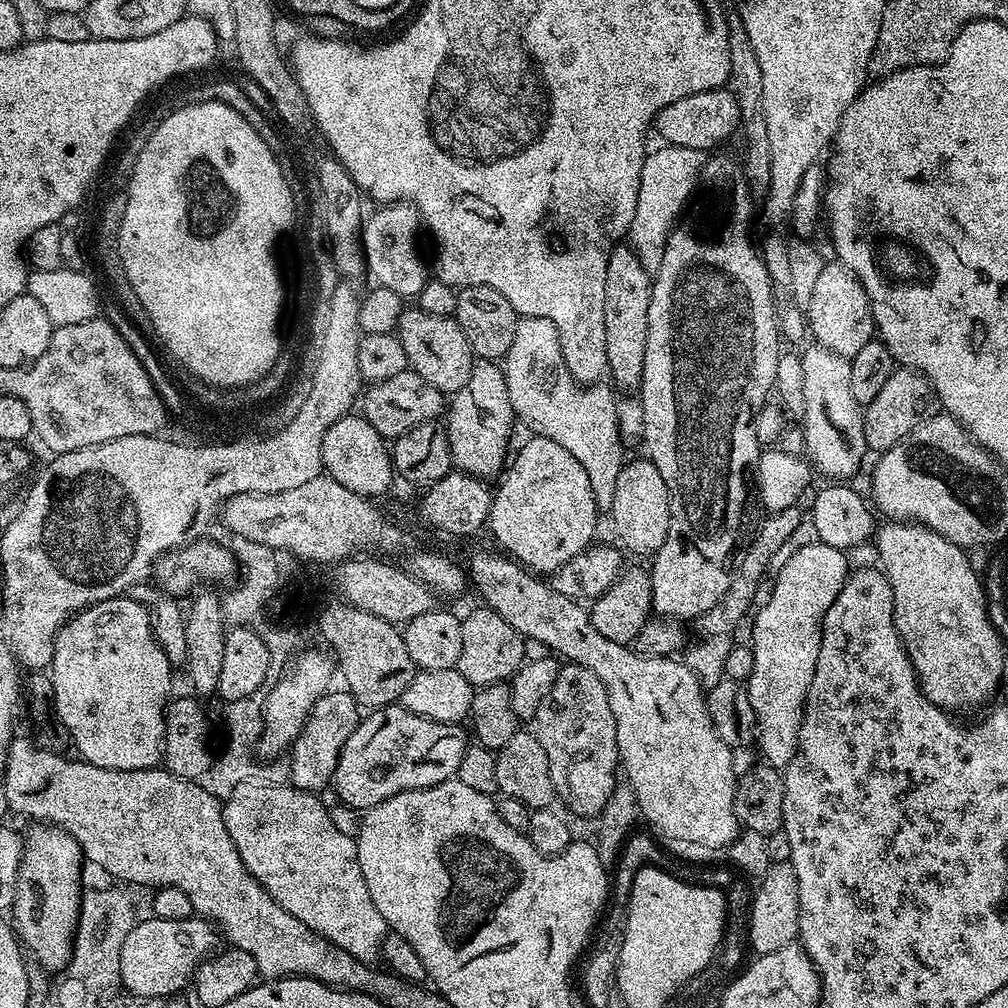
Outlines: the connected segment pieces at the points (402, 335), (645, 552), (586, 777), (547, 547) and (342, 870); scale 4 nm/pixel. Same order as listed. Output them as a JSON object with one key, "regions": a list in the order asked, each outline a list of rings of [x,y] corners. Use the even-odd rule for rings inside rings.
{"regions":[[[[408,306],[400,316],[395,335],[399,337],[405,351],[407,367],[426,378],[430,386],[445,394],[455,394],[462,390],[462,386],[466,386],[472,373],[474,357],[470,342],[466,342],[466,334],[462,334],[456,319],[450,316],[438,318],[438,314],[426,314],[419,306]]],[[[641,458],[641,460],[629,459],[618,474],[614,482],[614,502],[610,509],[612,515],[612,528],[616,531],[619,547],[625,553],[633,552],[636,556],[651,558],[666,542],[666,530],[670,530],[670,498],[666,490],[666,482],[662,482],[662,474],[658,474],[658,466],[654,466],[651,460]]],[[[571,662],[561,667],[558,678],[542,706],[538,706],[534,717],[534,735],[542,742],[546,758],[550,762],[550,778],[559,803],[569,808],[573,817],[599,817],[603,812],[610,794],[618,787],[618,765],[620,751],[616,737],[616,719],[610,710],[610,698],[606,686],[586,666]]],[[[529,435],[527,439],[517,452],[515,449],[510,463],[499,477],[500,485],[495,485],[486,528],[492,531],[493,538],[505,548],[501,549],[517,564],[523,564],[533,574],[551,574],[566,566],[574,554],[585,552],[597,539],[598,509],[594,490],[590,490],[590,478],[586,478],[582,462],[578,462],[570,450],[558,446],[558,442],[550,442],[550,438]]],[[[259,779],[242,782],[242,786],[223,801],[226,830],[230,830],[230,838],[234,838],[234,846],[246,870],[267,890],[270,898],[274,898],[282,910],[294,914],[298,922],[306,922],[310,930],[334,942],[334,946],[346,950],[346,954],[365,962],[375,961],[375,956],[381,955],[382,942],[390,935],[390,929],[382,914],[378,914],[370,890],[366,890],[366,878],[362,878],[362,870],[356,861],[355,839],[334,826],[329,805],[324,805],[317,793],[303,792],[288,782],[260,783]]]]}

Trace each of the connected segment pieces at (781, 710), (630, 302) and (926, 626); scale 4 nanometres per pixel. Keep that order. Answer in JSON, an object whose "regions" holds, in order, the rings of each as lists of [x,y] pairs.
{"regions":[[[[819,542],[811,543],[794,549],[792,553],[789,551],[783,557],[784,565],[776,576],[776,585],[773,586],[768,601],[759,605],[760,613],[758,608],[755,613],[756,621],[752,624],[752,669],[748,672],[746,687],[756,719],[754,744],[767,763],[781,770],[787,768],[798,750],[804,703],[808,697],[810,682],[814,678],[814,666],[818,666],[818,646],[822,642],[822,622],[826,618],[826,610],[830,610],[830,602],[838,598],[838,590],[842,590],[850,575],[848,560],[844,557],[847,555],[841,549]]],[[[628,246],[613,247],[612,257],[606,266],[606,358],[608,372],[616,379],[615,387],[639,389],[642,366],[646,358],[646,334],[648,333],[648,311],[652,297],[653,277],[644,269],[636,253]]],[[[915,522],[881,523],[874,536],[875,544],[880,551],[879,567],[892,587],[894,626],[914,666],[920,689],[934,706],[949,714],[983,709],[1004,676],[1006,645],[988,617],[984,586],[978,573],[970,570],[967,551]]]]}

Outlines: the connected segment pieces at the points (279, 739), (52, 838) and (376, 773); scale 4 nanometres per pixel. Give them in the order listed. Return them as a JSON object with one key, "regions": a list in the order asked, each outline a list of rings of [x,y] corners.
{"regions":[[[[301,651],[279,673],[281,676],[276,685],[274,682],[267,689],[264,698],[264,731],[260,738],[259,747],[262,750],[264,748],[272,756],[278,755],[279,752],[287,753],[291,749],[312,707],[318,702],[318,698],[322,698],[324,693],[329,691],[331,684],[328,683],[332,680],[332,672],[334,676],[334,660],[327,651],[325,651],[326,653],[303,652]]],[[[36,822],[26,832],[26,855],[22,861],[20,878],[16,890],[16,901],[10,909],[10,920],[23,947],[48,972],[63,973],[72,959],[72,946],[76,939],[76,924],[80,921],[80,867],[85,867],[84,853],[78,842],[65,828],[58,828],[51,822]]],[[[399,702],[369,711],[361,719],[354,734],[346,738],[346,746],[338,758],[334,789],[336,788],[337,794],[340,795],[339,803],[351,805],[356,810],[367,810],[382,803],[386,798],[394,798],[394,794],[438,786],[453,779],[458,770],[458,762],[462,762],[462,754],[466,754],[470,743],[469,733],[464,733],[464,730],[459,724],[443,724],[430,718],[422,718],[406,710]]]]}

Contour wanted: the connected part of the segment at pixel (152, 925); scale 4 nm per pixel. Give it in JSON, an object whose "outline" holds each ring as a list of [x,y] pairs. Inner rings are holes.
{"outline":[[[193,914],[187,920],[141,919],[126,934],[120,947],[122,980],[129,992],[142,998],[160,1000],[172,998],[193,983],[201,963],[207,960],[212,948],[213,925]]]}

